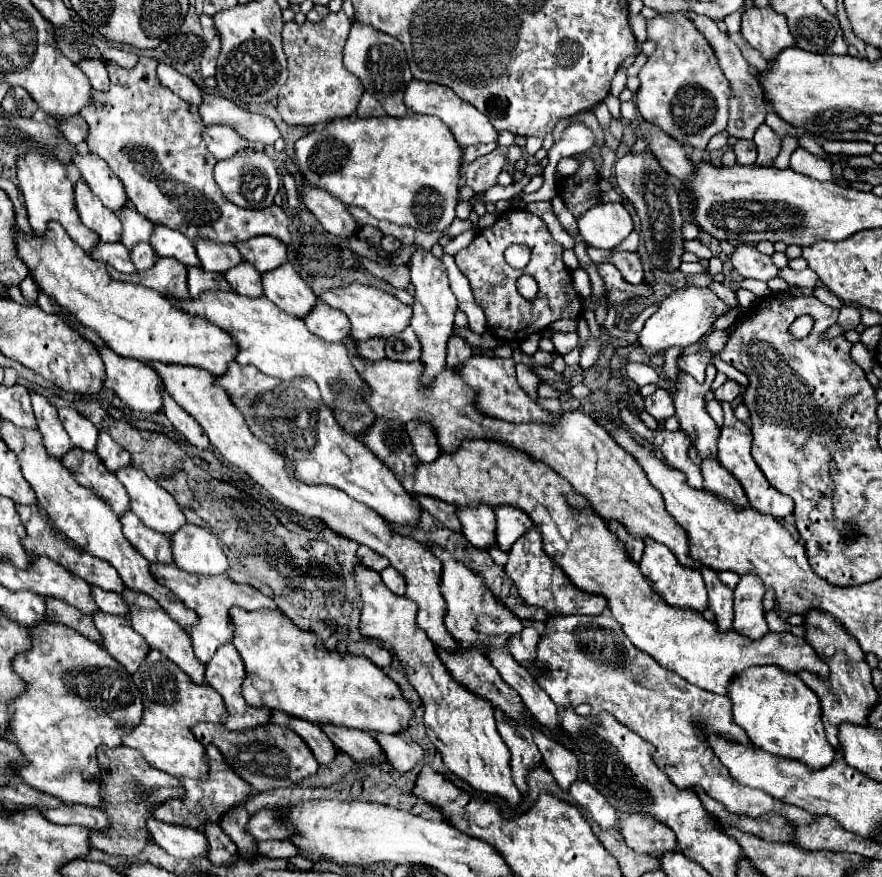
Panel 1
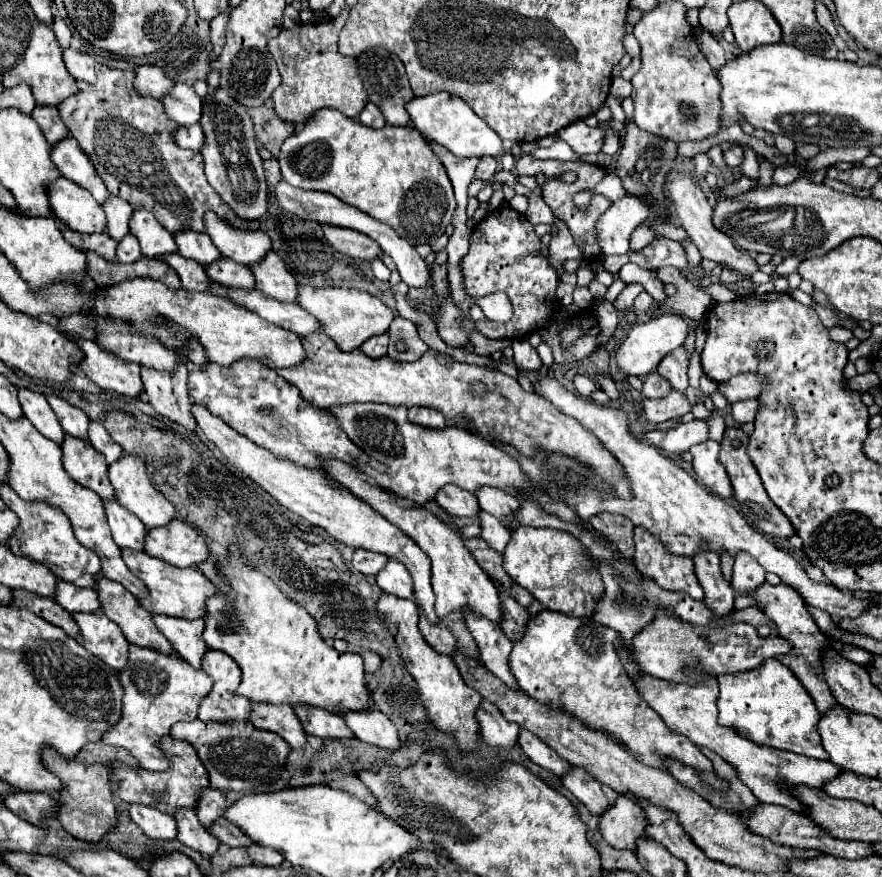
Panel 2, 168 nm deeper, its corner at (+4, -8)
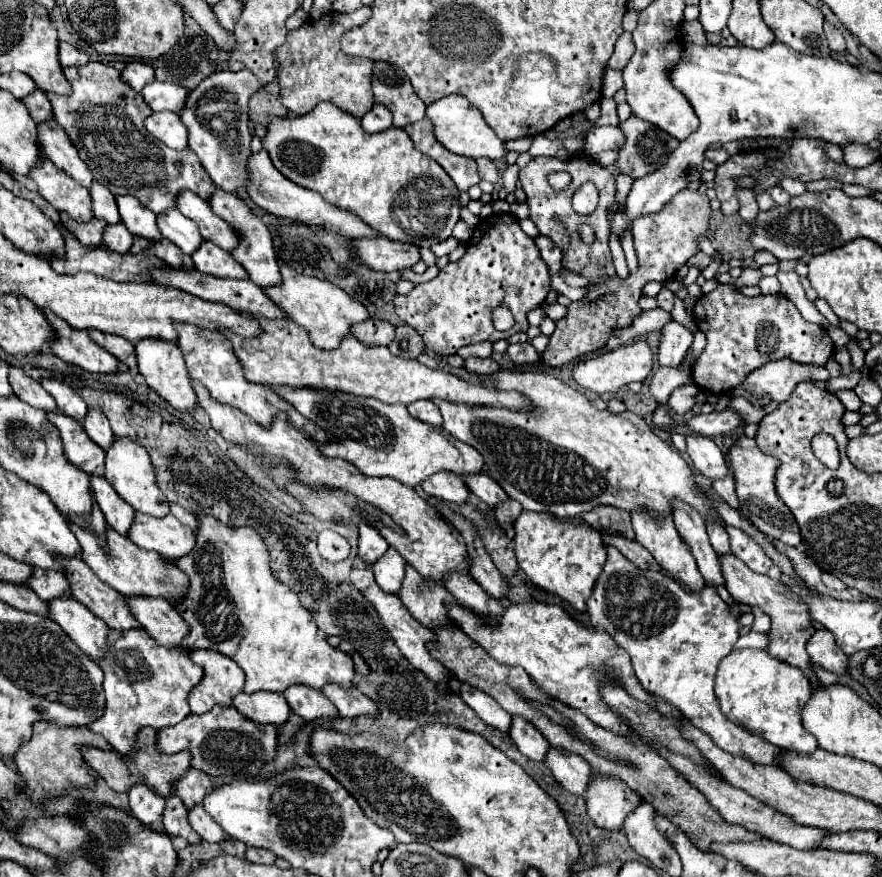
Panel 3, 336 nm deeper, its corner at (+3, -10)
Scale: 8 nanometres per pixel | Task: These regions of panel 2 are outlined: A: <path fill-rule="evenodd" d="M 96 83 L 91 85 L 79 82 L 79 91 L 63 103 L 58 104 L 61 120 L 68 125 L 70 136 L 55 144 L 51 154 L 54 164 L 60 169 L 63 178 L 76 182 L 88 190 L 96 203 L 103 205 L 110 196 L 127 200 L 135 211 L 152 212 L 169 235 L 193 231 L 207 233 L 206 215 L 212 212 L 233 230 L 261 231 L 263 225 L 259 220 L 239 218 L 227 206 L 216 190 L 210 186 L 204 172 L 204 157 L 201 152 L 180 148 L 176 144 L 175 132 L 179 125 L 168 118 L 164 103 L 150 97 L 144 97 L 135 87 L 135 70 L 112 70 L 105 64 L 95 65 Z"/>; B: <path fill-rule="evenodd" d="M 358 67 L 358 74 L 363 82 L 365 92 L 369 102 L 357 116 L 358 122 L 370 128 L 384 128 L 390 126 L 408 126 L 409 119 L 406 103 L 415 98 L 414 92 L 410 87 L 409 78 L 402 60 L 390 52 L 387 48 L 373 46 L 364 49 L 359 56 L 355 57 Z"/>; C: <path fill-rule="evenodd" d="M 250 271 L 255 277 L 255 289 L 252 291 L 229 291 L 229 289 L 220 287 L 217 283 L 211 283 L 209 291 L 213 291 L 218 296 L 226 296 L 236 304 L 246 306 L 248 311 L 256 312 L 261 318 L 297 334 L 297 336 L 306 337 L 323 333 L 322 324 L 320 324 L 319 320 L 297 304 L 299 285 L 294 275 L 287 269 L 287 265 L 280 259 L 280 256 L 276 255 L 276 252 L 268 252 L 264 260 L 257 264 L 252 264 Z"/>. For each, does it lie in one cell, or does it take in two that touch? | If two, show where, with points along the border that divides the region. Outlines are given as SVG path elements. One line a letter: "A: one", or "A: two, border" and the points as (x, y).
A: two, border (70, 135), (76, 140), (81, 150), (91, 161), (92, 166), (111, 195)
B: two, border (369, 101), (382, 113), (387, 124)
C: two, border (255, 290), (259, 290), (280, 302), (296, 303)

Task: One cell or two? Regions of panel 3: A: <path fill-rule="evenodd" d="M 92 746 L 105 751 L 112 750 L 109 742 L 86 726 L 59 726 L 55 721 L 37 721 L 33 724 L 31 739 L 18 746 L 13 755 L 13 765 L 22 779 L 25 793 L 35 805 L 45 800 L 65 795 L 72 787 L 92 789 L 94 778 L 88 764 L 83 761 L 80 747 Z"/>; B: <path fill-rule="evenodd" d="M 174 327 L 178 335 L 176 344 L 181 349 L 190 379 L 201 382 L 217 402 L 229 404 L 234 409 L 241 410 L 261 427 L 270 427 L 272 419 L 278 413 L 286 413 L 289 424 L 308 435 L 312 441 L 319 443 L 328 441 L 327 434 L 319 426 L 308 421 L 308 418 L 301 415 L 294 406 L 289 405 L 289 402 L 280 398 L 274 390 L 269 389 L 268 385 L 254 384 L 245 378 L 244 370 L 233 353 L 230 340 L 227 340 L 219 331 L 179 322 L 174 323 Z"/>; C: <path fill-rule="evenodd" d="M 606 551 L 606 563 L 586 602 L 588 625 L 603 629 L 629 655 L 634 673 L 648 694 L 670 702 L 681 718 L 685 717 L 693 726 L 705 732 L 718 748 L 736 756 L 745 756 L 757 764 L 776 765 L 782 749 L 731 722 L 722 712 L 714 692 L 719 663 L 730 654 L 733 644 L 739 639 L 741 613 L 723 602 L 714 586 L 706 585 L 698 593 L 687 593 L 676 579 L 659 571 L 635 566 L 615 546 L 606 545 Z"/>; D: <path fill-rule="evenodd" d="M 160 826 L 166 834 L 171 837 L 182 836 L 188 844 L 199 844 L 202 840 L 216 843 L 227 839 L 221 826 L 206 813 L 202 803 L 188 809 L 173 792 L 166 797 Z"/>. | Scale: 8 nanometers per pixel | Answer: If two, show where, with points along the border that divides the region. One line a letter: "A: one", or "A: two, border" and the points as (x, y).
A: one
B: one
C: one
D: two, border (188, 809), (188, 824), (202, 839)

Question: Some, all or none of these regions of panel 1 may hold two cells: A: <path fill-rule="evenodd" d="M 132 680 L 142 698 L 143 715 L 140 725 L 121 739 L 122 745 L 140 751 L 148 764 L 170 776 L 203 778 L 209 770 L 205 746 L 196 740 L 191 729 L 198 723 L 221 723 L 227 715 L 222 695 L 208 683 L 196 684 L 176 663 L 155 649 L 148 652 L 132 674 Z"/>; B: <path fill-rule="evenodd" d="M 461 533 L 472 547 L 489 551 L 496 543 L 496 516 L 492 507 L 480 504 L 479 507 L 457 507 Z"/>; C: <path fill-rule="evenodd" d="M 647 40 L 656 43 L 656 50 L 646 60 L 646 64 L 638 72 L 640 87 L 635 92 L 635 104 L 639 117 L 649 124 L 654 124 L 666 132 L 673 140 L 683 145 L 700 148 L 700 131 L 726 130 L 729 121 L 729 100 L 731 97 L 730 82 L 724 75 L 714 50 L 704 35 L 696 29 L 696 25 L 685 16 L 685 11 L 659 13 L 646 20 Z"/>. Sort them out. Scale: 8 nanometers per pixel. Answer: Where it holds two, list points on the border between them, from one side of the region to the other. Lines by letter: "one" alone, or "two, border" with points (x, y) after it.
A: one
B: one
C: one

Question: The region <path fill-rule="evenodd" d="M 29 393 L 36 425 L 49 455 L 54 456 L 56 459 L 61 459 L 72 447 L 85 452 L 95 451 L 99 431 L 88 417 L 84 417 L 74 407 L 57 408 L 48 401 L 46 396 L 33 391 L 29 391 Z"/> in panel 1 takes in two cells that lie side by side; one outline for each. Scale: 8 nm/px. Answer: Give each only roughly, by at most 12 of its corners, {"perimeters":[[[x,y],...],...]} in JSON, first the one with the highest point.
{"perimeters":[[[29,391],[49,455],[61,459],[72,442],[57,407]],[[60,407],[72,447],[95,451],[99,431],[74,407]]]}

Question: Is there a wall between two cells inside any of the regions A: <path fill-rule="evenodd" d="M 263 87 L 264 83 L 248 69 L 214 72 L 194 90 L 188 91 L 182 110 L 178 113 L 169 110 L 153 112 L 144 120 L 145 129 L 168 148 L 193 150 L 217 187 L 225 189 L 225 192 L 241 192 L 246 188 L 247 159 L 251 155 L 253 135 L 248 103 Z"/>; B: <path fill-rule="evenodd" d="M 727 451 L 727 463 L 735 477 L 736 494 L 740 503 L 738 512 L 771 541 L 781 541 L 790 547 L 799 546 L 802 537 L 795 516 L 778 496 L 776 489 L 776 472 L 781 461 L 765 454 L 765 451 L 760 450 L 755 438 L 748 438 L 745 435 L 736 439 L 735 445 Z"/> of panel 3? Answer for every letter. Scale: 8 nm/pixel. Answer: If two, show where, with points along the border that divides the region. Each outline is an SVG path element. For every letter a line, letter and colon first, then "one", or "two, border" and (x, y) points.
A: two, border (178, 113), (187, 132), (188, 147)
B: one

